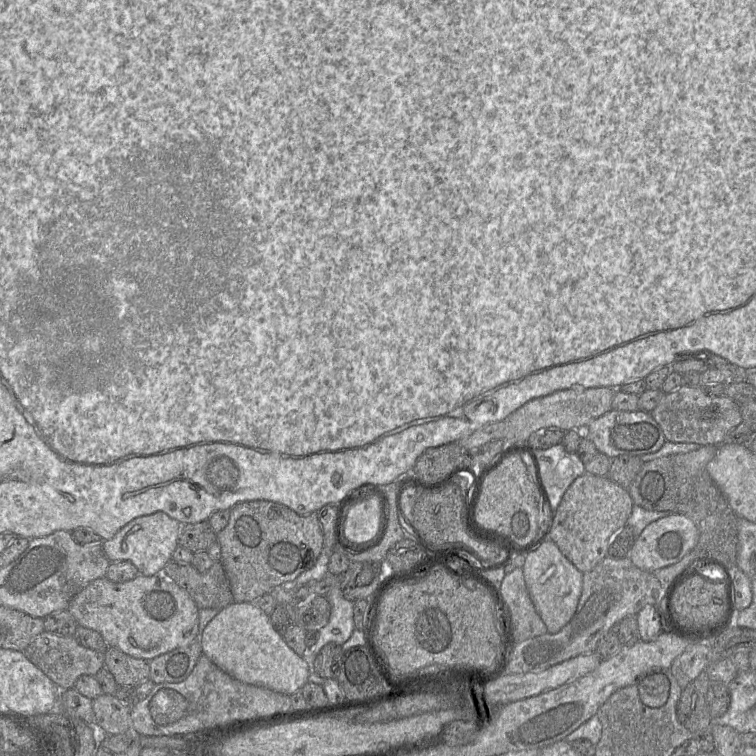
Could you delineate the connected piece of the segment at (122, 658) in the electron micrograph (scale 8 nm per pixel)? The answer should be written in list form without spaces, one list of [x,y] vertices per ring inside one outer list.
[[[112,646],[103,655],[105,668],[112,673],[118,685],[136,687],[150,679],[149,661],[134,658]]]

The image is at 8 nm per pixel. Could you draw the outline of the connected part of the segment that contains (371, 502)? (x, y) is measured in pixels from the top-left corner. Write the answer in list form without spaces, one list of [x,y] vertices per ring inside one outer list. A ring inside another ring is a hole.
[[[378,495],[357,502],[348,512],[345,537],[353,542],[368,542],[379,534],[385,516],[385,503]]]

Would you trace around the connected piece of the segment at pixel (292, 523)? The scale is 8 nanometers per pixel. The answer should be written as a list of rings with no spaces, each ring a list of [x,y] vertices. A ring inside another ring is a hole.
[[[268,500],[240,502],[230,509],[228,524],[217,533],[221,564],[234,602],[252,602],[311,569],[323,548],[324,535],[316,512],[299,515]]]

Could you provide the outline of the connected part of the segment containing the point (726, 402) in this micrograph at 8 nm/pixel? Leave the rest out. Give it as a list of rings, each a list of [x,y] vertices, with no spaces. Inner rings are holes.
[[[684,385],[665,394],[650,414],[660,425],[666,441],[695,443],[700,446],[721,445],[728,433],[743,422],[739,404],[725,395],[710,396],[702,386]]]

